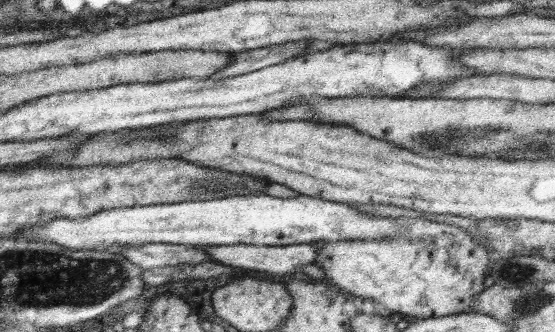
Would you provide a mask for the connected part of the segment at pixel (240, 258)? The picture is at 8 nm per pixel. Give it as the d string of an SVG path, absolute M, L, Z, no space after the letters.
M300 243L286 246L258 246L258 245L218 245L218 246L203 246L201 249L206 251L206 254L212 260L228 265L232 269L240 268L242 271L256 270L259 272L267 272L268 274L276 274L280 279L284 275L289 274L294 276L297 272L308 264L317 264L318 250L312 243Z

